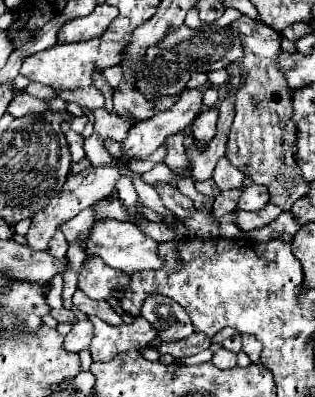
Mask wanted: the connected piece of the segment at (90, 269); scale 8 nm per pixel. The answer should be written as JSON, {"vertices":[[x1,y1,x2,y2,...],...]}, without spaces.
{"vertices":[[95,257,85,263,79,275,79,289,91,299,109,299,123,291,129,281,131,277,125,271,117,271,103,263,101,257]]}

